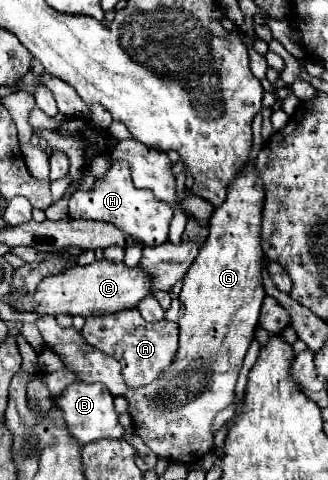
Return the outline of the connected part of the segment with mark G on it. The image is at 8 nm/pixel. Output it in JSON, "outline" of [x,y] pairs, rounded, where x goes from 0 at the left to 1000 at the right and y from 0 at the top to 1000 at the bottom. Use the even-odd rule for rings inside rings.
{"outline":[[[759,329],[698,383],[692,417],[655,433],[637,458],[637,492],[564,571],[546,613],[546,729],[527,758],[466,800],[393,808],[363,754],[271,721],[241,688],[223,679],[186,683],[162,658],[113,667],[131,708],[162,721],[210,771],[253,796],[308,796],[345,825],[369,821],[393,833],[393,863],[418,888],[418,908],[430,908],[442,929],[482,952],[537,958],[518,965],[582,967],[643,942],[649,875],[716,838],[723,783],[771,708],[808,621],[796,575],[808,546],[796,513],[802,425],[808,392],[777,350],[777,333]]]}

